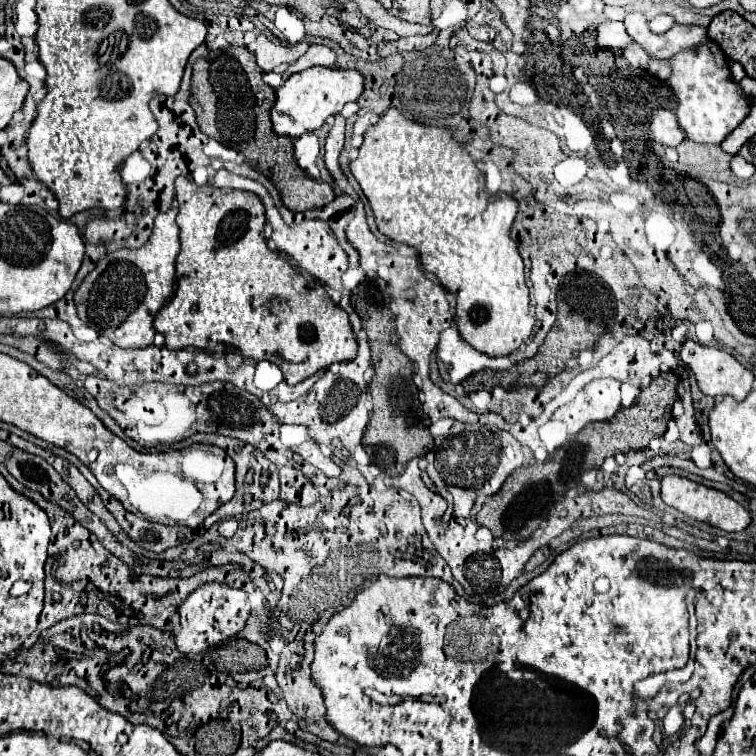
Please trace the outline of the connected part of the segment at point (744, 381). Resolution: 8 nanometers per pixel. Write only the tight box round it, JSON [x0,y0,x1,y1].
[680,340,754,400]

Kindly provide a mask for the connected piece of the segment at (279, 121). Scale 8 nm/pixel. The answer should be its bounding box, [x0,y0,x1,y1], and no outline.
[272,68,364,138]

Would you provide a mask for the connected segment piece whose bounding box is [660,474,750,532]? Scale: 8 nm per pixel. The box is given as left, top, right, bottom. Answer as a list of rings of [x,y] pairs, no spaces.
[[[674,474],[664,476],[660,482],[662,482],[662,500],[668,506],[684,512],[688,518],[708,522],[712,526],[726,530],[726,532],[738,532],[750,524],[750,512],[742,504],[732,500],[728,494],[724,494],[716,488],[708,488],[704,484],[698,484],[698,482],[684,478],[684,476],[674,476]]]

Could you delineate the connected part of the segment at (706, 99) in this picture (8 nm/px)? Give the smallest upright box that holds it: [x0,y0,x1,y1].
[668,42,748,144]

